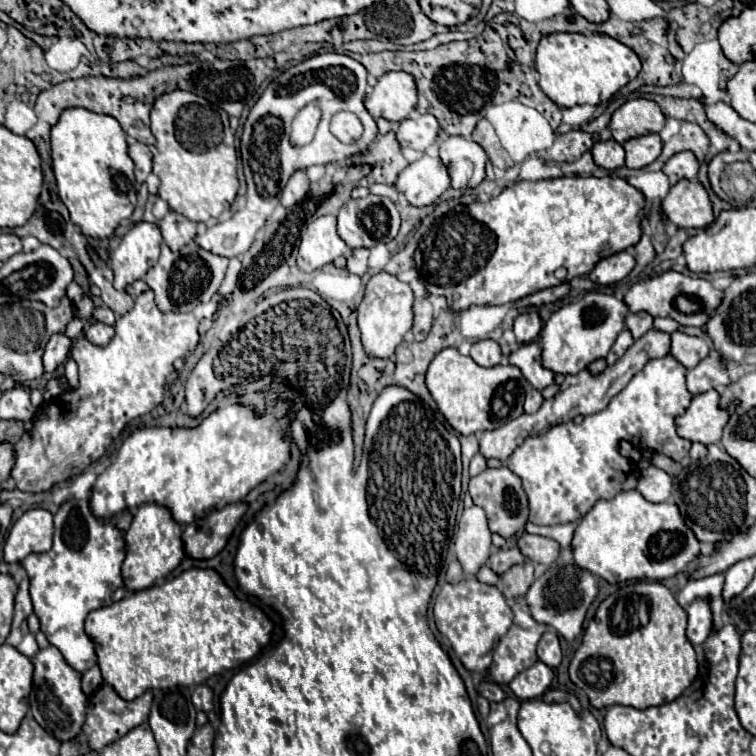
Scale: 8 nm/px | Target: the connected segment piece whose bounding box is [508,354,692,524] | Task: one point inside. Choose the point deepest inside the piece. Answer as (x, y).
(566, 471)

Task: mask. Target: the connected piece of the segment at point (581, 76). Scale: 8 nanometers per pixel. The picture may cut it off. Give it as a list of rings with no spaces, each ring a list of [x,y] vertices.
[[[548,34],[542,36],[538,50],[536,50],[536,70],[540,74],[538,86],[540,90],[558,106],[570,108],[570,106],[582,106],[582,104],[590,104],[590,106],[600,106],[606,104],[622,86],[626,86],[630,80],[634,80],[640,72],[640,60],[638,56],[624,46],[622,42],[606,36],[606,34]]]

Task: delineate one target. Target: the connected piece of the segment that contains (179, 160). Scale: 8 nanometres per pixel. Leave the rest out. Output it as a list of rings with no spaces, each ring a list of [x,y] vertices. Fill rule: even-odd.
[[[174,90],[162,94],[150,112],[152,134],[156,136],[154,174],[160,178],[158,196],[168,202],[170,210],[192,222],[218,218],[236,198],[236,148],[234,132],[206,98],[192,92]]]

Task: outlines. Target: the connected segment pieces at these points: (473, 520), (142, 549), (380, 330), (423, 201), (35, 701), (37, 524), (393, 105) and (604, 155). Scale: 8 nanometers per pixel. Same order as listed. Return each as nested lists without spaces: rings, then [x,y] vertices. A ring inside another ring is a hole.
[[[472,506],[466,508],[456,534],[456,558],[468,576],[476,576],[476,572],[488,562],[490,556],[490,536],[486,524],[486,514],[482,508]]]
[[[142,504],[136,510],[132,524],[126,532],[128,554],[122,564],[122,578],[128,590],[144,590],[152,586],[156,580],[168,576],[186,556],[182,548],[182,526],[170,516],[170,508],[162,508],[160,504]]]
[[[378,272],[370,278],[366,284],[366,294],[362,304],[358,306],[358,326],[362,332],[362,344],[368,354],[378,358],[390,358],[396,350],[396,346],[404,340],[406,332],[412,328],[412,304],[414,304],[414,292],[410,284],[402,282],[396,274],[390,272]]]
[[[422,156],[408,164],[396,178],[394,188],[402,192],[408,204],[422,208],[438,200],[438,196],[450,186],[446,166],[438,156]]]
[[[56,646],[40,650],[34,658],[34,688],[30,692],[30,710],[34,720],[46,728],[58,742],[70,742],[82,732],[86,720],[86,694],[82,692],[82,674],[66,664]]]
[[[44,508],[26,510],[10,530],[4,546],[4,560],[8,564],[22,562],[32,552],[48,552],[52,548],[52,514]]]
[[[386,72],[364,100],[366,110],[374,118],[400,122],[414,112],[416,84],[406,72]]]
[[[612,138],[606,142],[598,140],[590,152],[592,152],[594,162],[606,170],[616,170],[624,166],[624,148]]]

